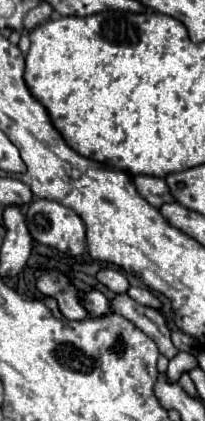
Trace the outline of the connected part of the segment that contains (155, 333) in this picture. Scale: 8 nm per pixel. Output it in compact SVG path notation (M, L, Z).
M119 294L113 298L111 302L113 306L113 312L115 314L121 314L125 316L129 322L133 322L141 332L145 332L157 346L159 346L159 352L165 356L165 358L173 358L177 356L177 348L173 346L171 342L171 330L165 322L165 318L155 310L155 308L149 308L149 306L141 306L137 304L135 300L131 300L127 294Z

